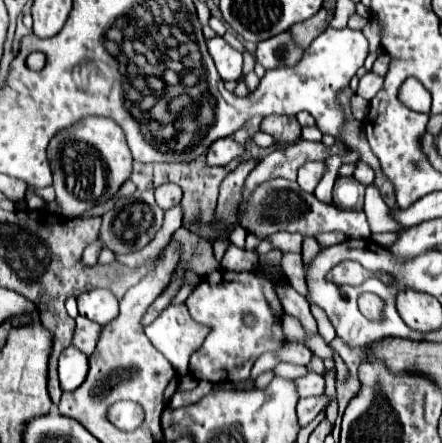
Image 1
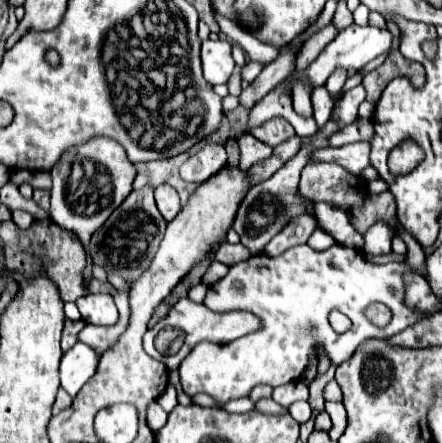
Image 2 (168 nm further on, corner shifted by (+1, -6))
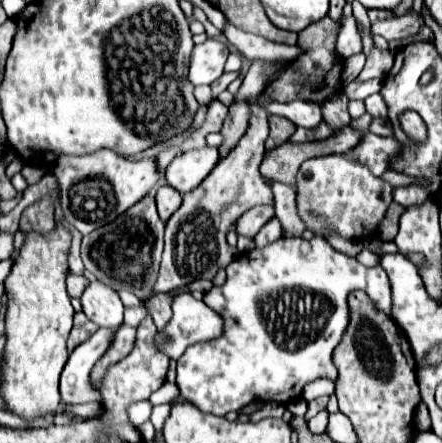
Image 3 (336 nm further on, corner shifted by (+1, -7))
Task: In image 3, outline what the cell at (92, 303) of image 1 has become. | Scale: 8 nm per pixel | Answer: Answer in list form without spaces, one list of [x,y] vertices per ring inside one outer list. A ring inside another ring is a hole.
[[[93,280],[87,286],[81,296],[81,306],[85,316],[97,326],[117,328],[123,322],[123,304],[119,300],[119,294],[99,280]]]

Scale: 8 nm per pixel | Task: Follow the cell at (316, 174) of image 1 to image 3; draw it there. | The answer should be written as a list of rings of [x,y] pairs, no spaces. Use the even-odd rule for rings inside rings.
[[[331,154],[311,158],[301,164],[297,172],[297,210],[317,236],[323,236],[321,224],[331,224],[335,232],[349,240],[361,240],[375,236],[375,224],[383,218],[383,212],[391,204],[393,186],[377,176],[371,176],[367,168],[347,160],[343,154]]]

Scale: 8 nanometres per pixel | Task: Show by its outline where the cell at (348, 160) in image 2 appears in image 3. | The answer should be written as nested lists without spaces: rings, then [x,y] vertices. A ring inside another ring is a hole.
[[[367,132],[363,140],[347,152],[347,158],[359,162],[371,170],[371,174],[381,176],[389,166],[389,156],[399,150],[399,142],[395,138],[383,138]]]

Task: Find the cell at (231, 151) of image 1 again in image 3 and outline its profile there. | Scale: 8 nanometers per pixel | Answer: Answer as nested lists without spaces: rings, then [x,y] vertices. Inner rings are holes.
[[[205,146],[201,150],[189,150],[177,156],[165,170],[165,178],[169,186],[179,190],[181,194],[197,188],[209,172],[219,162],[219,150],[215,146]]]

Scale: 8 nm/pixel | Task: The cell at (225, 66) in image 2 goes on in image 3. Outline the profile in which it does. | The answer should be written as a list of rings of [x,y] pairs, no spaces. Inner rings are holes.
[[[209,38],[207,42],[195,46],[193,56],[191,56],[191,66],[189,66],[189,76],[187,78],[195,86],[215,82],[223,74],[223,70],[225,70],[227,56],[229,56],[227,44]]]

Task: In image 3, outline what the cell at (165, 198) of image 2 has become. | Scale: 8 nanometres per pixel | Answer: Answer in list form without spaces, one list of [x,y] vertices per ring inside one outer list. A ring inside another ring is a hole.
[[[161,186],[155,194],[155,200],[157,200],[157,210],[163,222],[167,222],[171,214],[181,206],[181,194],[171,186]]]

